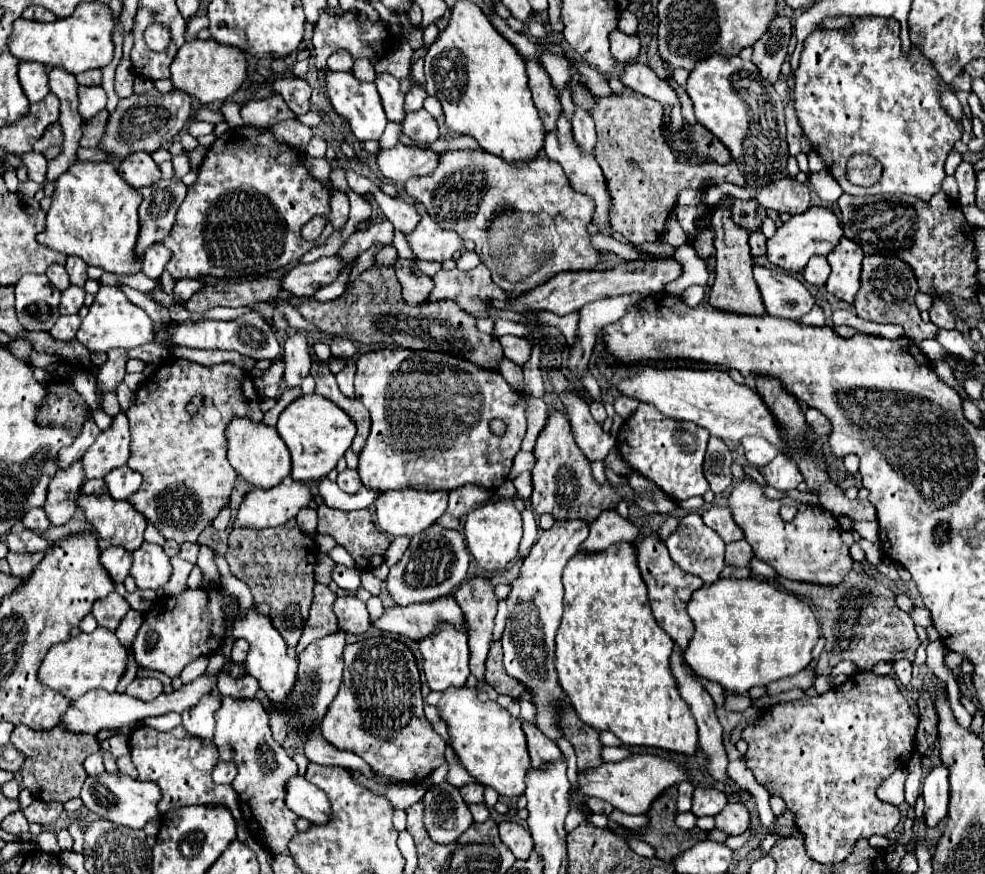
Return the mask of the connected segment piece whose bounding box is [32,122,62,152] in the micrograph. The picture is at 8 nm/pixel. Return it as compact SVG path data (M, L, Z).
M54 122L52 126L48 126L48 130L44 132L44 136L34 144L34 152L44 152L48 146L60 146L62 144L62 128L58 122Z

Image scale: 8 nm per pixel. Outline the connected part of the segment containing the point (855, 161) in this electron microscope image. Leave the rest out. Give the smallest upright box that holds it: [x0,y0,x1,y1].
[846,154,882,186]

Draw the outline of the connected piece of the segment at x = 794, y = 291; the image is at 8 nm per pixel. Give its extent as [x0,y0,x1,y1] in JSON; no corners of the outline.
[754,266,816,320]

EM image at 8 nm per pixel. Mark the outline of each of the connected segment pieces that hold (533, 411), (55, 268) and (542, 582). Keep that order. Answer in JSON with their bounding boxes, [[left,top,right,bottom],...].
[[522,394,548,452],[46,264,70,290],[502,520,588,742]]

